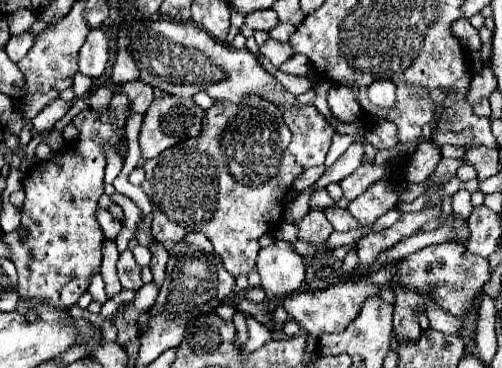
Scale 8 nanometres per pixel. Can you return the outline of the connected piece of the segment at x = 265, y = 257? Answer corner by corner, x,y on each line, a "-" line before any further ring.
277,240
259,252
257,270
261,276
261,288
267,298
275,300
291,296
303,286
305,280
303,258
291,250
289,242
283,240

